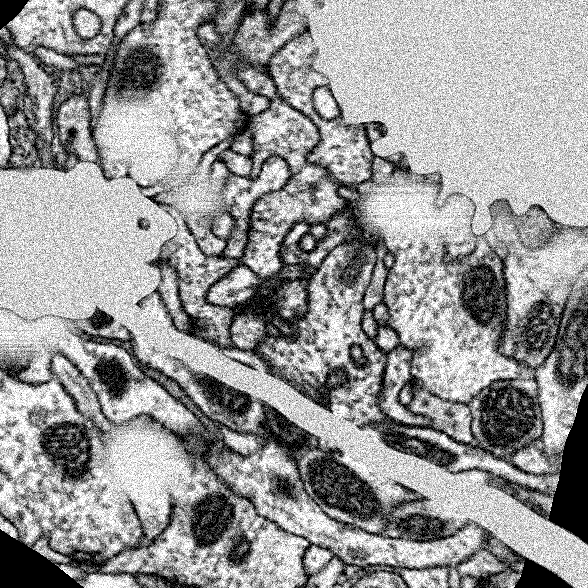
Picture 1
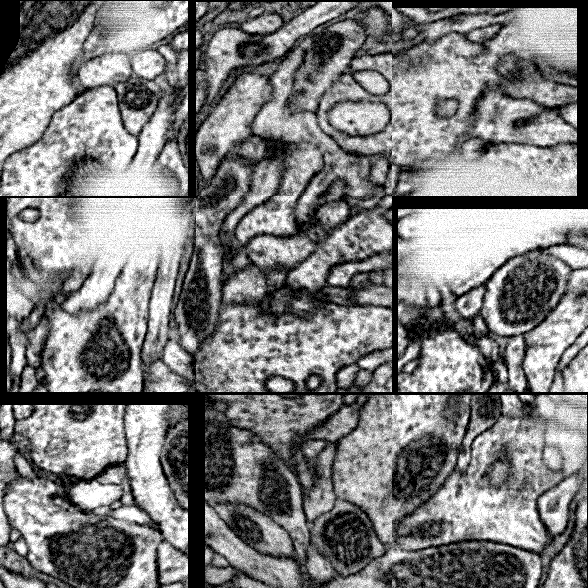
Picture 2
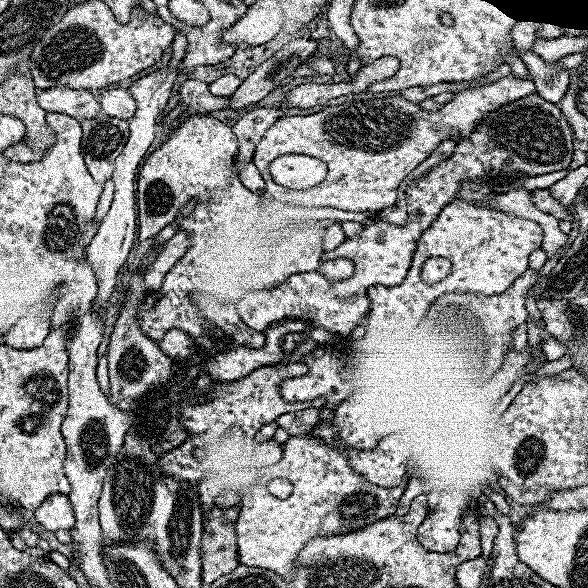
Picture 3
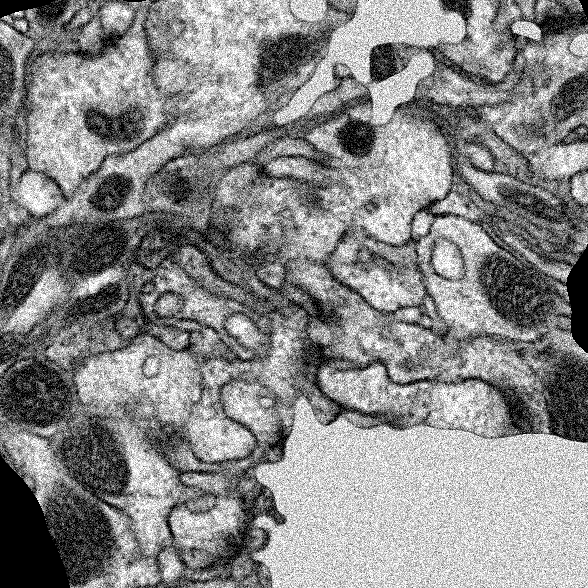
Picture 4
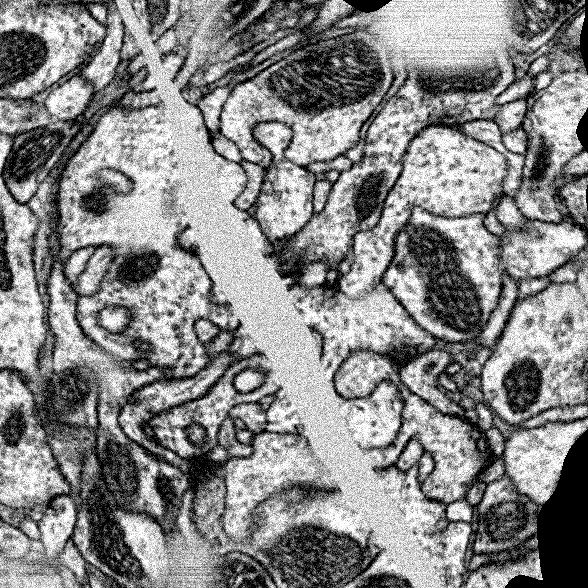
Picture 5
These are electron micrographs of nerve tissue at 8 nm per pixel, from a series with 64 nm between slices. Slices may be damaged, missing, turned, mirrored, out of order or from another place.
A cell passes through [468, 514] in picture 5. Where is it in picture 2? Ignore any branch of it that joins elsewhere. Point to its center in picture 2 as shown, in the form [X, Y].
[554, 508]

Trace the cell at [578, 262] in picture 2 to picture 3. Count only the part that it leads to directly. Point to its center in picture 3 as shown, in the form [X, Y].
[520, 334]

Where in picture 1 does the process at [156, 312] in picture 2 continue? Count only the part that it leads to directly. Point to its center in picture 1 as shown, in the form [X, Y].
[123, 391]

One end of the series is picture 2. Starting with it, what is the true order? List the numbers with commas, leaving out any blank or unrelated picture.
2, 1, 3, 4, 5

